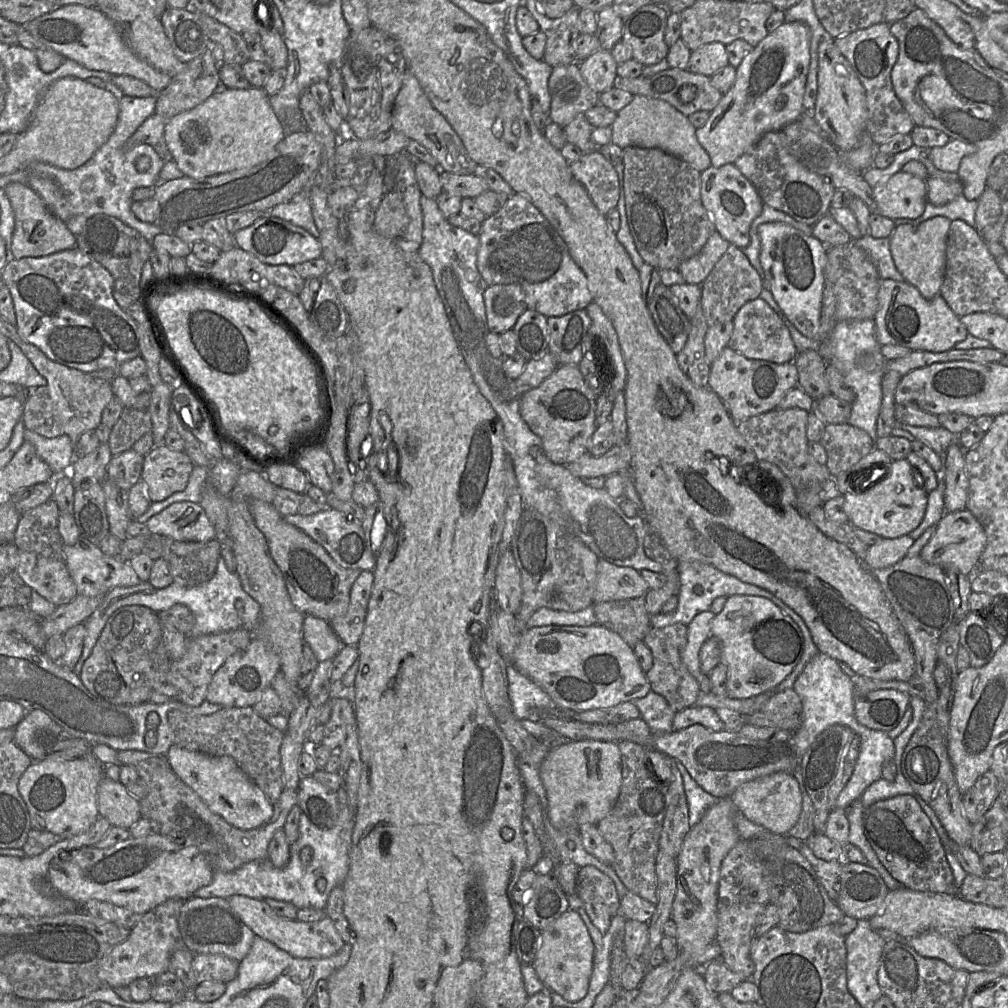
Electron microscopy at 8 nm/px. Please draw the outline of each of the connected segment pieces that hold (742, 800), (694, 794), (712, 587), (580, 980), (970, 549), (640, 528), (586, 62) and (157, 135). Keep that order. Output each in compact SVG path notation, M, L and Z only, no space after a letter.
M776 772L739 786L730 796L736 810L746 819L776 835L787 835L797 823L802 810L802 795L791 772Z
M673 759L673 763L676 764L682 777L688 804L689 825L693 827L701 820L707 809L718 802L719 798L703 790L679 760Z
M693 561L680 562L678 565L678 572L680 580L680 588L676 595L678 598L678 606L676 610L672 613L661 612L653 616L650 616L651 628L664 628L678 623L688 626L696 615L705 611L710 611L713 601L720 596L726 597L730 597L733 595L759 596L769 599L775 605L777 605L786 615L790 616L800 627L805 640L805 649L799 663L796 665L796 667L793 669L793 671L787 677L787 679L780 684L779 689L793 688L795 680L802 673L805 666L816 654L820 653L817 646L813 642L811 632L803 618L771 592L762 589L758 586L745 583L732 575L726 574L718 570L712 565L703 564L700 562Z
M568 910L542 931L533 968L545 990L555 992L569 1002L578 1002L588 992L593 970L593 958L594 944L585 923L577 912Z
M966 509L945 512L935 525L933 534L918 556L929 564L953 568L966 576L977 572L980 556L986 546L986 534L980 522Z
M422 195L420 204L423 214L423 241L419 249L419 255L432 271L433 280L451 325L455 341L470 370L473 381L502 423L505 451L513 465L523 507L534 509L559 523L566 523L565 526L570 528L596 554L598 559L605 560L619 567L633 568L637 571L649 570L655 573L663 573L662 565L649 558L645 553L646 522L644 517L637 515L630 518L624 514L618 505L618 501L613 499L604 488L607 477L578 478L566 466L554 464L545 456L542 450L541 439L530 430L521 417L521 394L517 391L514 380L509 378L504 372L502 359L493 358L486 348L485 339L489 331L483 294L488 285L481 277L477 268L479 237L450 225L438 208L437 199L430 199Z
M602 48L578 62L583 79L598 94L614 86L614 80L617 77L617 65L611 52Z
M153 113L129 138L129 145L149 144L157 151L165 162L172 161L172 155L164 138L166 122L167 120L162 116Z

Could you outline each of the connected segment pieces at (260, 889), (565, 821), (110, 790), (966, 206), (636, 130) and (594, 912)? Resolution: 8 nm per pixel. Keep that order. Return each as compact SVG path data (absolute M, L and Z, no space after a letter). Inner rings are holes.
M340 787L336 793L339 814L334 826L330 829L321 829L315 826L305 814L301 813L299 837L290 844L290 858L283 868L275 867L268 858L264 858L243 864L231 872L215 871L211 883L199 888L193 897L226 899L233 895L243 895L254 899L274 899L289 902L294 904L298 910L302 908L324 910L331 891L342 886L348 874L355 818L355 811L348 806L345 790ZM303 847L312 849L312 859L307 865L302 864L299 857Z
M583 739L551 747L540 766L540 778L548 798L548 816L561 829L578 829L583 823L597 825L613 809L622 786L622 761L618 742Z
M105 776L97 787L97 808L99 817L127 830L141 818L139 802L128 793L126 786Z
M963 194L956 196L952 201L944 205L934 205L926 202L925 210L917 218L897 218L894 220L896 226L900 224L918 224L935 216L945 216L950 221L960 219L968 225L975 227L975 214L978 200L968 200Z
M633 95L632 101L617 112L611 125L611 143L621 147L659 148L690 164L702 172L711 165L710 156L696 137L696 128L688 117L666 101L643 95Z
M593 866L579 868L575 893L583 902L584 909L592 923L601 933L608 931L612 917L619 914L620 896L611 878Z

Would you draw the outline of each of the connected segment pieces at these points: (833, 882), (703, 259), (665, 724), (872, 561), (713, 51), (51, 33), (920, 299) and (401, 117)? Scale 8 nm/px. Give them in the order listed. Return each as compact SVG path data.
M807 841L801 842L799 851L813 867L829 898L835 902L841 889L841 862L827 862L818 859Z
M715 230L703 248L693 257L683 261L677 270L686 283L701 285L729 245L730 243Z
M651 690L645 697L634 702L641 713L641 718L648 724L653 735L674 731L673 718L677 712L663 696Z
M909 535L898 538L882 538L874 545L868 546L863 564L868 569L882 569L890 567L903 559L914 539Z
M712 42L691 51L687 70L710 77L727 65L729 60L726 45Z
M66 5L66 6L62 6L62 7L57 7L55 10L53 10L49 13L33 19L32 21L28 22L26 25L20 25L20 26L24 26L24 28L38 42L40 42L43 45L45 45L46 47L56 51L57 53L61 54L63 57L77 62L78 64L84 66L85 68L87 68L89 70L104 71L104 72L108 72L112 75L129 75L129 76L132 76L138 80L145 82L150 87L154 88L155 90L157 90L159 92L163 91L172 80L171 76L169 76L166 73L163 73L161 71L156 70L151 65L149 65L147 62L143 61L138 56L136 56L134 54L134 52L123 41L122 36L121 36L119 30L117 29L117 27L115 26L115 24L105 14L103 14L101 11L99 11L98 9L96 9L94 7L85 7L85 6L81 6L81 5Z
M881 279L877 297L878 308L873 320L876 327L876 339L880 345L896 344L908 347L911 350L943 352L954 349L954 345L963 341L968 334L960 317L952 311L940 294L931 299L926 299L914 285L904 280Z
M408 70L395 98L390 130L404 134L424 146L434 157L441 172L474 174L477 164L471 159L461 139L444 116L431 104L416 77Z

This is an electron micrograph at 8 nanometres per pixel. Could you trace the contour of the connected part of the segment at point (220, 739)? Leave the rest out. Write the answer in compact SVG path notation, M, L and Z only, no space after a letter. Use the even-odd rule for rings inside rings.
M253 707L222 708L211 715L191 716L171 710L167 716L174 733L174 745L209 756L229 756L263 791L273 805L283 791L280 747L286 732L282 732L259 716Z

